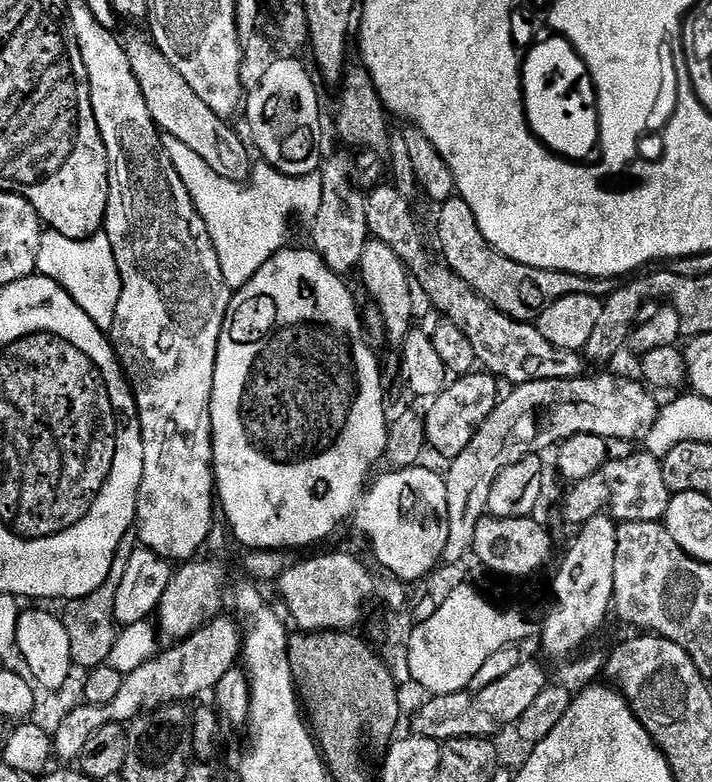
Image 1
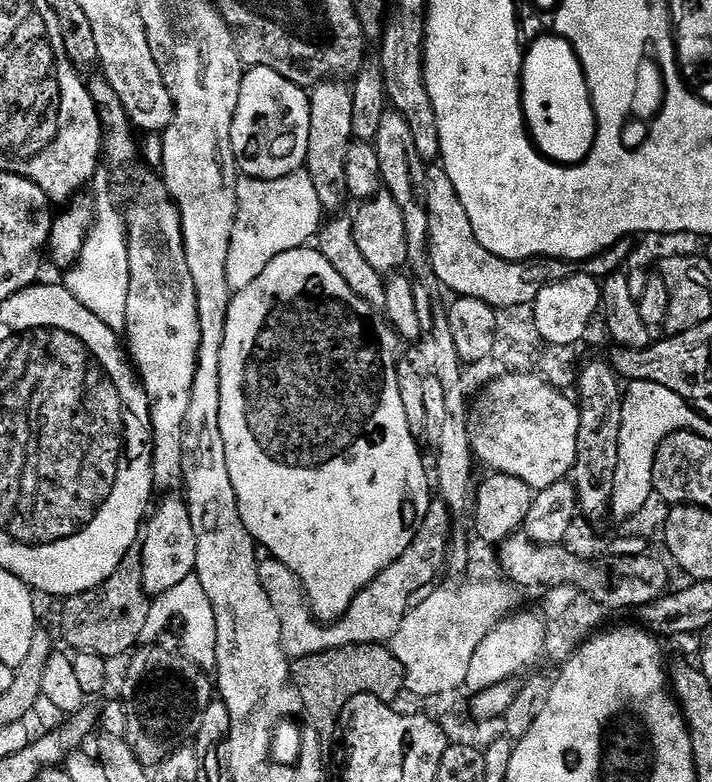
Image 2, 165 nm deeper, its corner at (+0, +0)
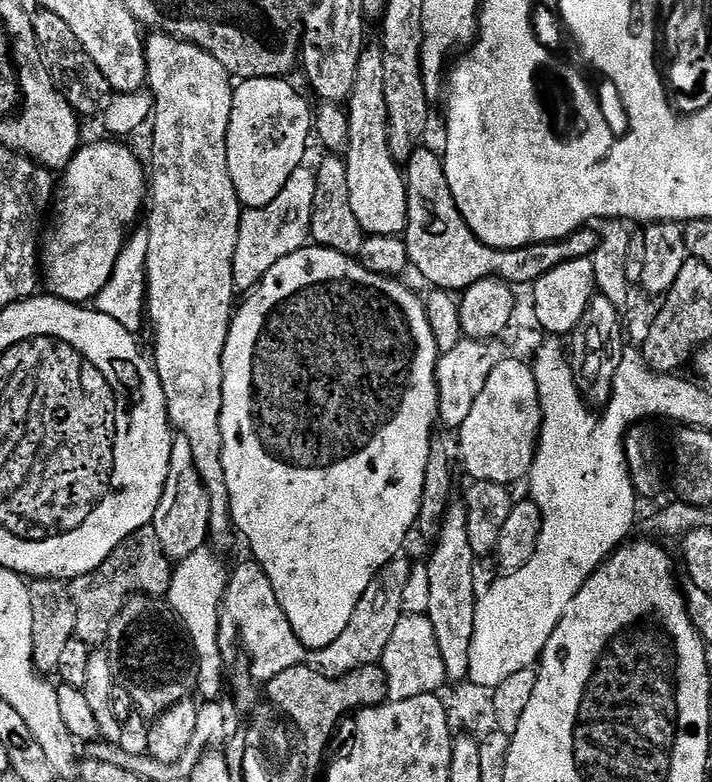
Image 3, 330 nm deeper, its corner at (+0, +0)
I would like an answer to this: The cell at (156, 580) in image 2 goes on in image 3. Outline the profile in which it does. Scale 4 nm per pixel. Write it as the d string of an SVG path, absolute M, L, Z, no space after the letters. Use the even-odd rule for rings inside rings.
M177 435L173 439L170 466L166 470L166 486L162 490L162 498L158 502L158 510L154 510L150 526L158 534L158 542L165 555L173 562L190 558L194 550L209 543L210 500L206 486L202 486L202 478L198 478L198 466L194 466L190 442L186 442L184 436Z

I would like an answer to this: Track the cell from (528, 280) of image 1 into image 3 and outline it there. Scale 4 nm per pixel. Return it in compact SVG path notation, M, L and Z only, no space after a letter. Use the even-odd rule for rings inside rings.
M427 146L417 148L406 165L406 183L408 185L408 227L402 233L404 245L408 248L408 263L413 269L420 271L424 280L429 280L431 287L451 294L463 293L464 289L474 286L474 282L495 277L507 284L532 283L541 280L554 266L562 266L562 262L574 262L591 258L600 241L599 231L595 227L585 226L572 233L564 240L551 240L545 244L531 244L525 248L492 248L482 243L462 218L458 206L454 202L454 194L450 194L450 186L446 182L444 161L436 156Z

